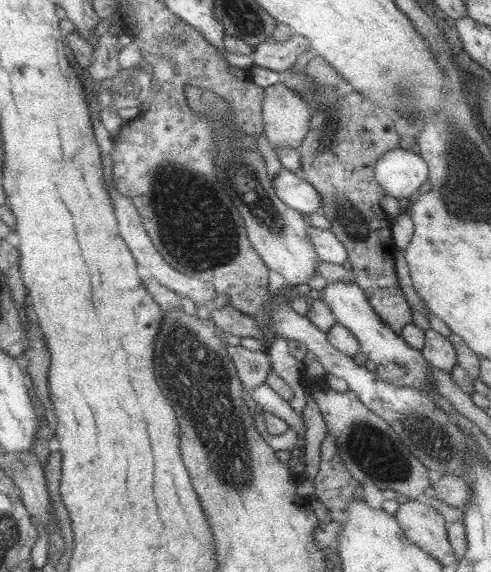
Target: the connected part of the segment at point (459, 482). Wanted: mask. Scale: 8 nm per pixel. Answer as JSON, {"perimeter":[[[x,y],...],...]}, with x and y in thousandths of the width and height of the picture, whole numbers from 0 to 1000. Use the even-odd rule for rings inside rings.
{"perimeter":[[[900,829],[896,839],[878,851],[876,860],[892,876],[941,892],[951,886],[959,871],[959,848],[941,832]]]}

